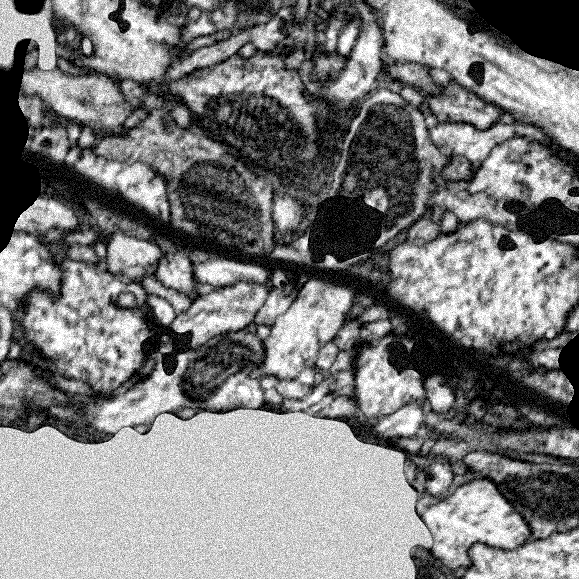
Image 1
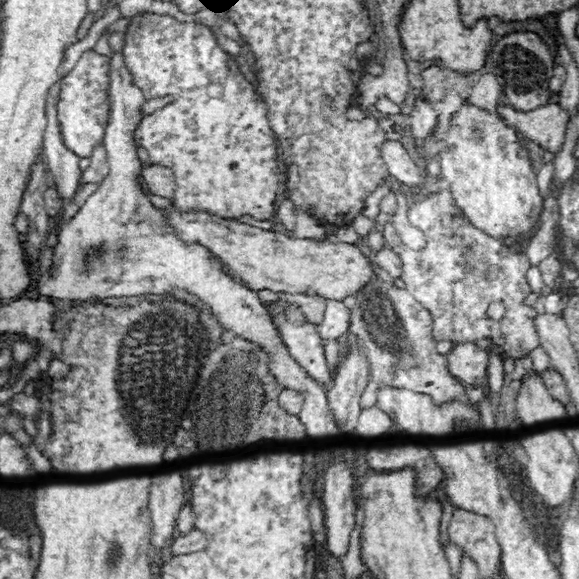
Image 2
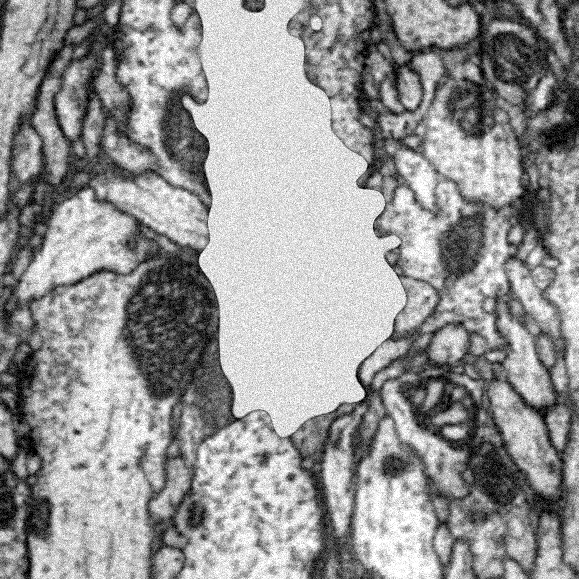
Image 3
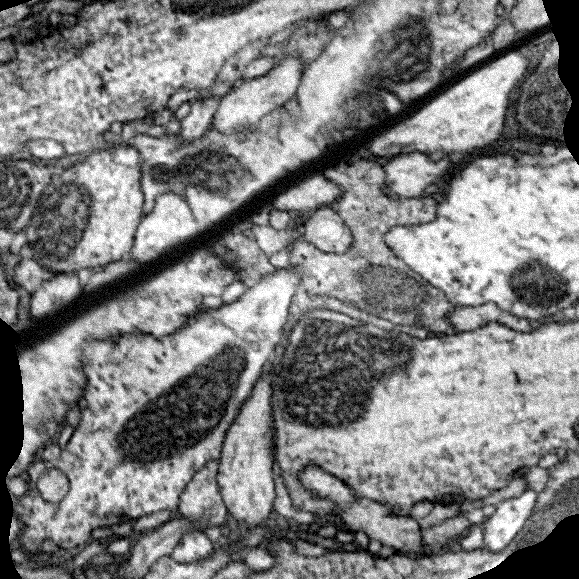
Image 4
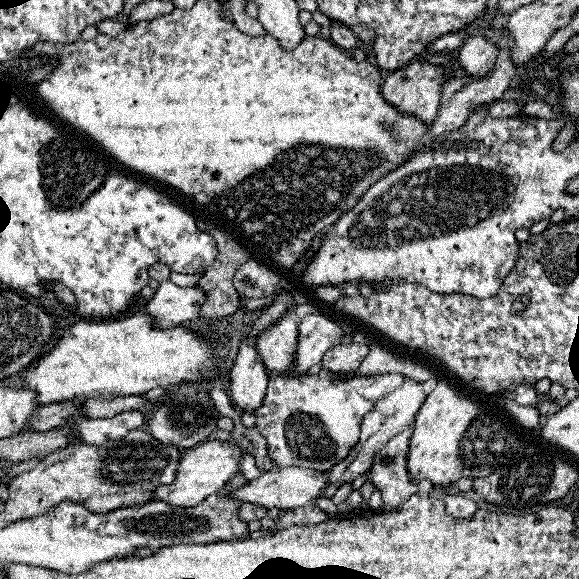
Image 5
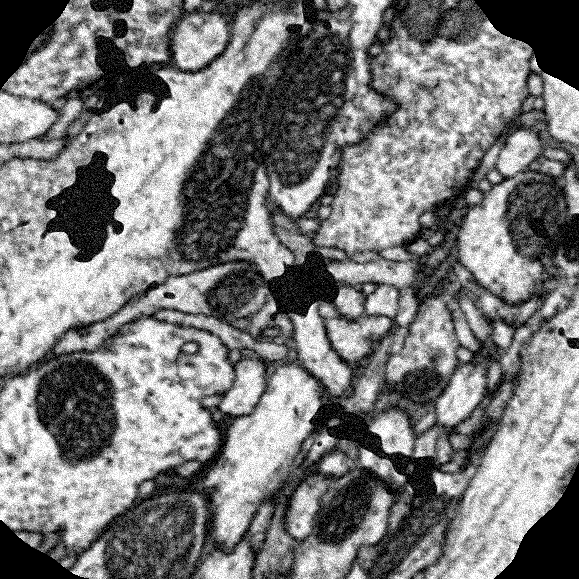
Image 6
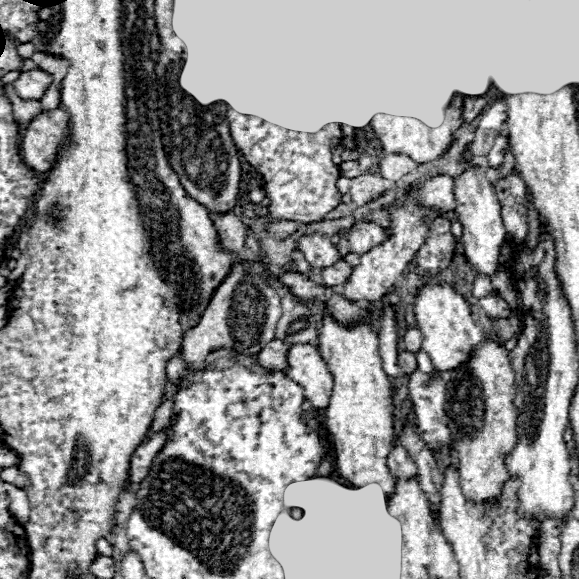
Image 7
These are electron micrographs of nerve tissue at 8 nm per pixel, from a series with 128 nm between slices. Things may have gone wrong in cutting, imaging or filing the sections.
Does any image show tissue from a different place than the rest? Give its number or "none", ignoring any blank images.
none

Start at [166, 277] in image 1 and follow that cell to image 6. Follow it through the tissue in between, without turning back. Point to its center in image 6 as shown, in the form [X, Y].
[349, 340]

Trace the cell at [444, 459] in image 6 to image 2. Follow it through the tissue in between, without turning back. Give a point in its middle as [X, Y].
[555, 384]

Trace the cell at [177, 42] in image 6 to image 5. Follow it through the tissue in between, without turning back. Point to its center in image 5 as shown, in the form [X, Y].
[413, 88]

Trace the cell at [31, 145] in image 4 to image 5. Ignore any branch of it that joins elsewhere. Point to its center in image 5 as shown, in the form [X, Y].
[458, 507]

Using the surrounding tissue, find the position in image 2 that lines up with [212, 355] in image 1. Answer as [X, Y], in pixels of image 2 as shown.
[398, 352]

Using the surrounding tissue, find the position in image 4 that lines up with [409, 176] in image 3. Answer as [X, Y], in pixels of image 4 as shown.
[151, 247]

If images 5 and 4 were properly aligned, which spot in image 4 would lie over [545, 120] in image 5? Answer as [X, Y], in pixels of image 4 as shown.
[109, 530]

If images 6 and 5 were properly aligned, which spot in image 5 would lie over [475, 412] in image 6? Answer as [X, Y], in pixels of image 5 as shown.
[311, 501]

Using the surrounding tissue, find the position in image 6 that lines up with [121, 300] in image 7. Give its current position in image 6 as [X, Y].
[151, 193]

